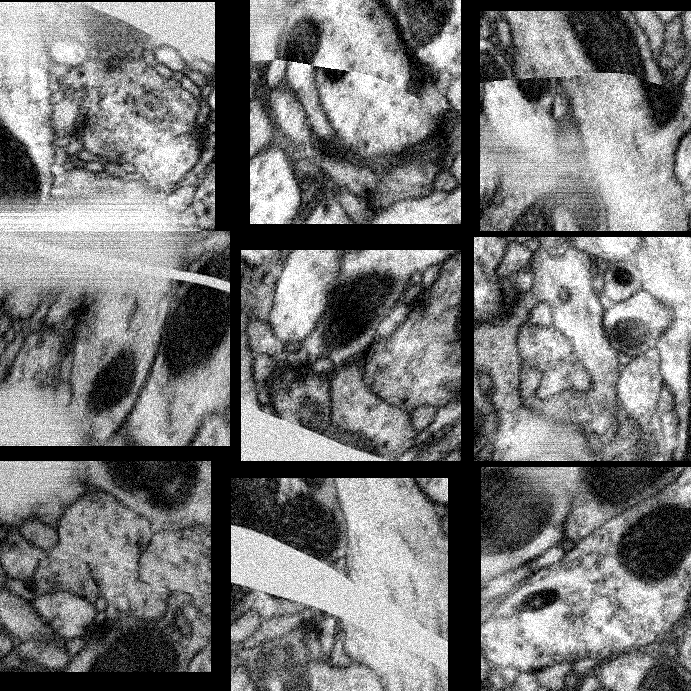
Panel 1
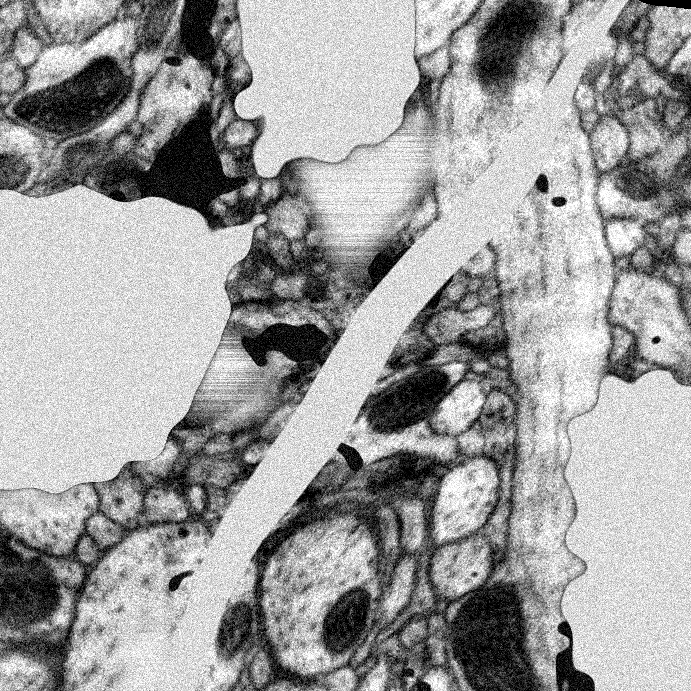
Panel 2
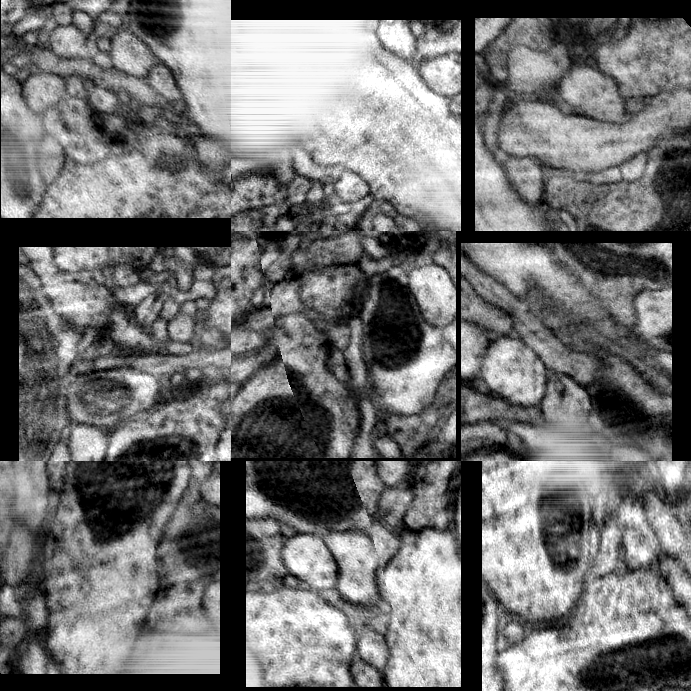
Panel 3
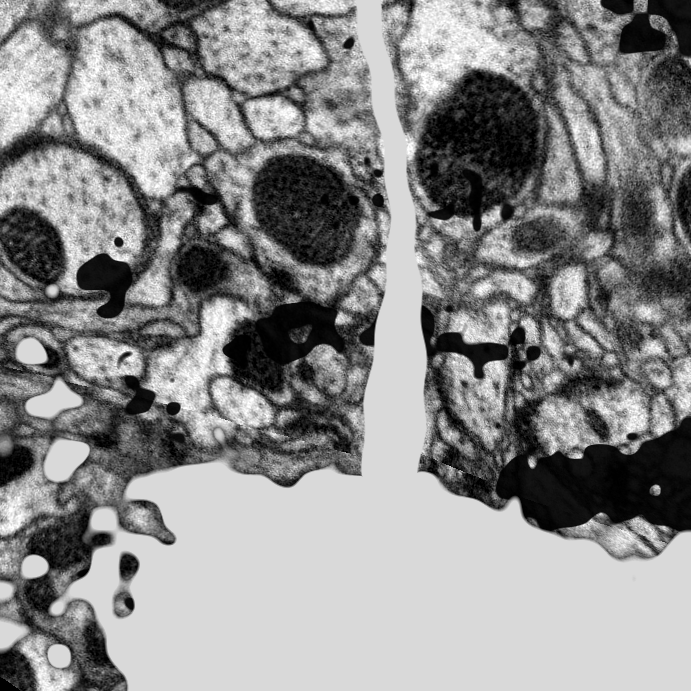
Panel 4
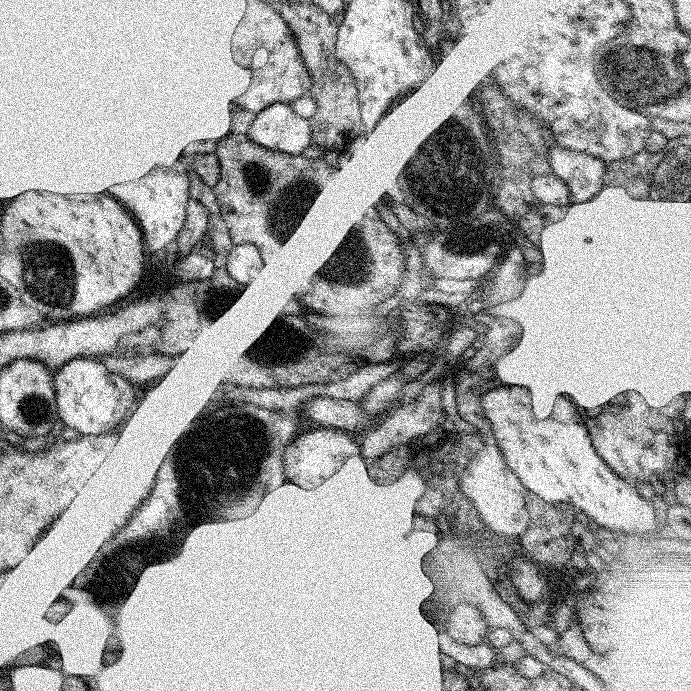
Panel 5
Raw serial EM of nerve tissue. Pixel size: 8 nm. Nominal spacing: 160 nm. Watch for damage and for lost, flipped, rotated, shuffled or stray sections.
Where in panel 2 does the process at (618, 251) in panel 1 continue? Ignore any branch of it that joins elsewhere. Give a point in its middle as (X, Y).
(648, 304)

